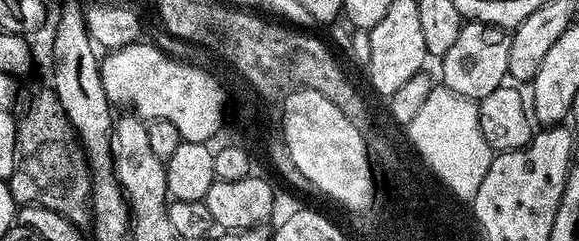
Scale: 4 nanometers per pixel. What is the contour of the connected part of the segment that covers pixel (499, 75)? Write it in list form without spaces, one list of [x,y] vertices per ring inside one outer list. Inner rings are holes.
[[[467,21],[456,36],[456,42],[452,44],[445,56],[440,60],[442,66],[441,83],[454,93],[479,100],[495,92],[507,81],[510,69],[508,68],[508,52],[510,51],[510,34],[503,27],[490,26],[486,22]]]

